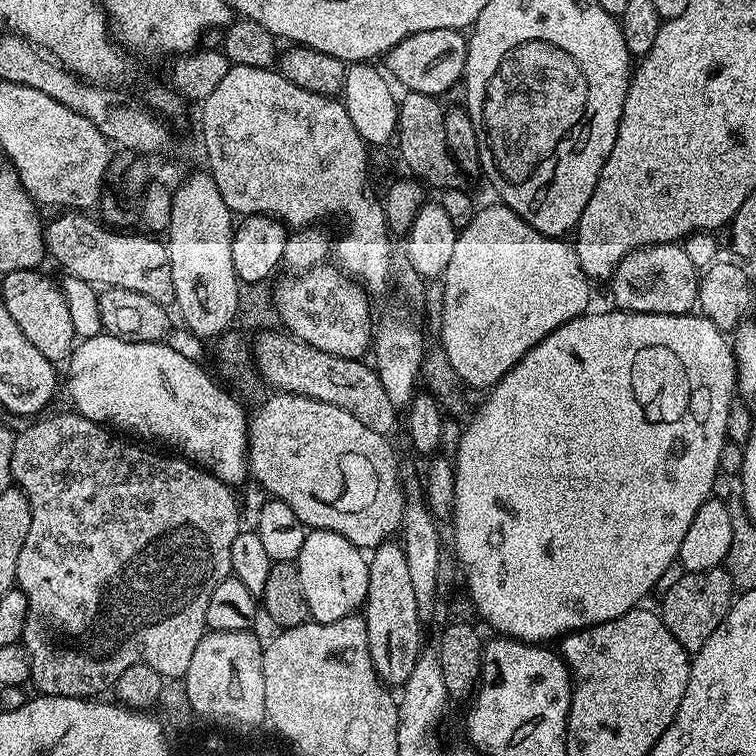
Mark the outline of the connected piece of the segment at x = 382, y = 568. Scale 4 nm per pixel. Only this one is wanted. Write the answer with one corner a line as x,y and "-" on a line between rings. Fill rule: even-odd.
385,542
371,549
368,560
368,599
364,601
362,615
368,631
370,658
378,678
389,689
399,689
413,673
422,649
422,617
418,610
418,598
414,598
410,566
406,566
406,554
399,543

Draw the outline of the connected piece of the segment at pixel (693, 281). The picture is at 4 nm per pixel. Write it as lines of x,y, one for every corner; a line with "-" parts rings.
679,243
657,244
652,248
639,248
631,252
614,270
610,281
612,300
622,312
640,315
687,316
697,307
700,299
700,276
694,262
684,253

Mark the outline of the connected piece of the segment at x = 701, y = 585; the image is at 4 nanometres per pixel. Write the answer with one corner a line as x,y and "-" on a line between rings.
727,567
711,568
701,572
685,572
670,592
659,601
658,611
664,619
666,630
678,638
681,646
690,654
701,652
714,630
722,626
734,603
734,585

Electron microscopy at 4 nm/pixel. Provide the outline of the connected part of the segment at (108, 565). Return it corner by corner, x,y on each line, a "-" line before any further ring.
75,410
67,411
60,412
57,416
45,415
43,418
33,419
29,428
19,429
15,433
14,454
10,465
13,485
20,488
22,494
26,494
26,502
30,502
30,534
26,534
26,542
18,557
16,587
22,594
26,594
26,626
22,647
28,652
31,683
36,684
37,693
46,696
96,698
104,694
100,692
107,688
109,691
116,679
135,664
150,666
165,678
182,678
186,670
190,670
190,658
194,658
194,649
208,628
206,606
210,603
210,594
214,594
218,582
232,575
230,546
234,546
234,538
238,538
242,530
240,508
236,505
235,494
232,493
235,491
229,485
221,484
211,472
185,460
179,454
159,456
148,448
131,444
128,441
131,439
121,438
115,431
109,430
105,425
95,424

